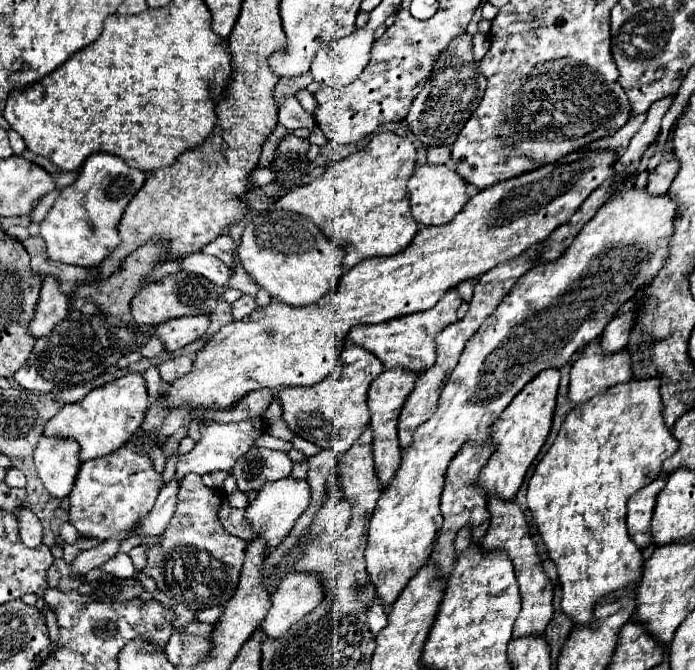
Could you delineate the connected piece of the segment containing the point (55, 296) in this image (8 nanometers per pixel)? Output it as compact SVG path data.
M45 276L43 286L41 286L41 298L37 304L35 318L29 324L29 332L35 338L45 336L57 322L65 320L69 314L69 300L61 292L59 280L55 276Z

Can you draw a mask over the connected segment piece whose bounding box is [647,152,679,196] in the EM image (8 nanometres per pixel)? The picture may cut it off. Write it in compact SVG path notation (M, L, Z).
M667 152L667 154L663 156L663 160L659 162L659 166L655 168L655 172L649 176L647 190L649 190L651 194L655 194L655 196L665 194L665 192L669 190L673 178L677 176L677 172L679 172L679 160L677 160L675 154Z

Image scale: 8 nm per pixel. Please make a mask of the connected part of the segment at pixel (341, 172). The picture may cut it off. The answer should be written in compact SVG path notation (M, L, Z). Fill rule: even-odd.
M393 132L375 134L363 150L331 164L317 180L293 188L279 198L275 206L303 214L323 228L323 232L345 250L343 272L347 272L365 258L393 256L411 244L419 230L411 216L407 194L415 160L417 152L409 138Z

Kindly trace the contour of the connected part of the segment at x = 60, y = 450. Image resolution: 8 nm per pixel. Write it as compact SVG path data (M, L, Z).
M41 436L33 460L37 474L51 496L65 498L73 490L77 468L81 468L79 448L73 440L53 440L53 436Z

